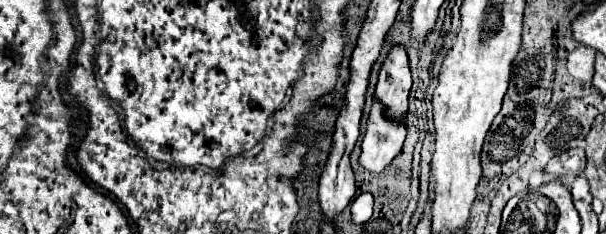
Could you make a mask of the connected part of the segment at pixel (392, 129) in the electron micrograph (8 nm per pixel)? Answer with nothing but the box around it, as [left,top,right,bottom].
[359,100,405,174]

